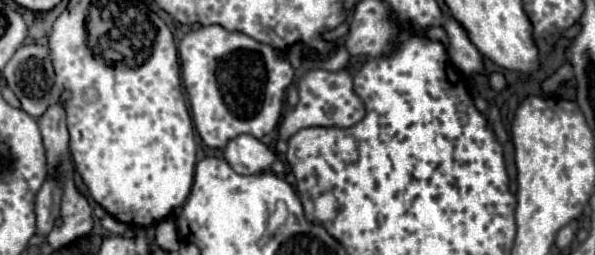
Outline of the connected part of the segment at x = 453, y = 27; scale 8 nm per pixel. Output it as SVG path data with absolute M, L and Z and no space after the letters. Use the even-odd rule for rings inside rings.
M448 19L444 23L444 31L448 35L448 53L452 63L456 63L456 67L464 73L464 75L472 75L472 73L482 73L484 65L482 65L482 55L480 51L474 47L474 43L470 41L466 29L456 21L456 19Z

